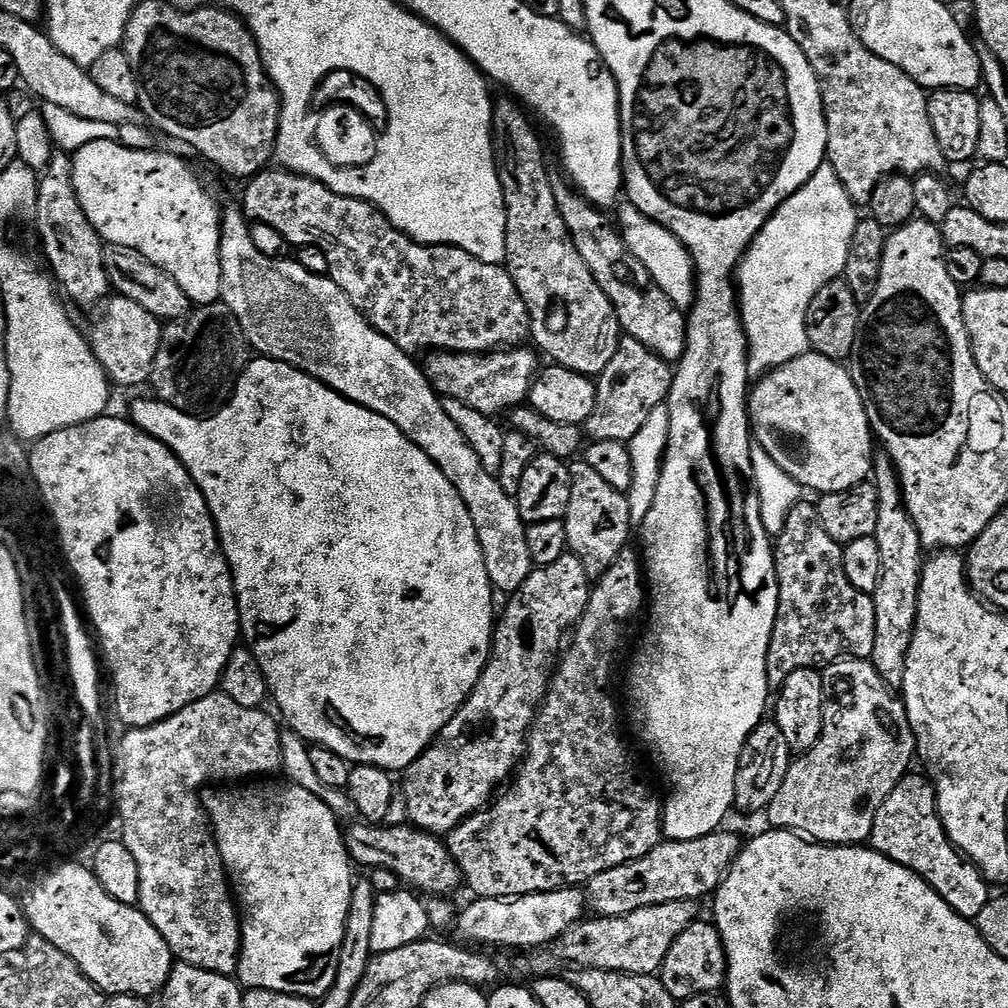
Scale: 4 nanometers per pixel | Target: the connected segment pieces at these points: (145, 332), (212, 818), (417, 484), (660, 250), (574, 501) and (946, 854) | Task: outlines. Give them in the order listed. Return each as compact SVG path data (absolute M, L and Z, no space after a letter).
M113 295L111 299L103 305L104 313L100 316L100 321L93 326L90 331L90 343L92 352L98 358L102 370L108 375L109 381L120 388L136 388L139 384L147 385L152 379L154 370L154 358L158 358L158 346L162 342L164 324L154 314L150 314L144 307L138 306L138 302L130 302L130 298Z
M248 782L243 786L208 786L203 789L202 799L204 808L208 811L208 818L212 831L216 834L216 845L228 872L230 887L238 901L238 912L242 917L242 935L240 937L240 967L238 980L245 989L261 988L271 992L281 992L291 996L307 996L309 998L323 998L334 986L334 974L338 974L338 954L342 950L342 938L346 934L346 914L350 910L350 898L354 883L354 865L348 859L348 851L344 845L342 824L336 821L336 812L322 798L310 794L302 786L291 782L284 784L268 784L272 782Z
M249 359L232 392L232 399L215 414L203 418L188 416L161 400L149 398L133 402L130 419L146 434L166 445L182 461L202 490L216 523L216 533L220 536L220 549L232 571L236 601L240 603L243 639L250 645L254 658L258 658L258 666L262 666L266 674L268 691L280 707L282 720L284 715L283 723L307 740L309 745L334 750L334 754L353 766L372 764L375 768L386 768L392 774L407 770L428 749L446 722L450 722L450 718L454 718L456 711L468 701L468 695L474 690L492 655L494 589L486 574L486 562L474 530L474 518L470 518L470 510L466 502L462 502L462 494L454 490L454 482L450 482L450 478L446 478L436 463L417 444L410 442L410 438L406 438L394 422L340 396L302 369L277 360Z
M627 202L621 203L620 220L618 219L618 228L624 237L626 246L642 266L654 278L654 282L682 310L691 309L692 301L696 298L696 267L692 265L692 253L685 248L674 233L666 230L658 222L646 218L634 205Z
M583 462L568 464L572 479L570 506L563 521L566 526L568 552L582 562L589 578L599 578L614 566L614 562L629 547L628 535L633 535L634 525L630 518L630 506L625 493L614 490L590 465Z
M927 775L903 776L898 782L898 786L894 786L894 790L890 790L890 798L886 798L886 802L882 802L882 810L878 810L878 814L874 818L874 830L870 844L875 851L882 853L886 858L902 865L903 868L909 868L916 876L921 876L962 918L975 921L976 916L982 914L982 906L986 906L989 902L990 885L988 881L971 860L957 852L942 826L940 812L936 808L936 786Z

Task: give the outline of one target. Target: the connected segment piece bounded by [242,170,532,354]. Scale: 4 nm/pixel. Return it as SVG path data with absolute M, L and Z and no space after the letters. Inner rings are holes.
M265 170L259 172L259 174L251 177L243 185L243 188L245 188L242 211L245 217L257 224L274 226L274 230L278 230L278 234L282 234L284 241L289 245L296 244L295 247L297 249L307 248L309 246L320 248L322 254L326 254L328 276L331 280L343 290L346 298L350 298L350 302L354 302L354 306L368 319L370 326L374 326L374 330L386 334L386 338L390 338L390 342L394 342L394 346L398 346L402 351L409 354L417 354L416 352L424 352L423 354L432 354L435 352L482 353L494 352L505 348L515 348L523 345L529 339L532 331L530 314L526 310L526 302L522 302L522 294L518 294L518 286L514 286L514 278L510 278L507 267L491 264L490 262L482 262L478 258L474 258L474 254L470 254L466 250L455 248L449 244L420 244L417 240L410 239L406 233L398 231L374 205L367 204L364 200L338 194L334 190L330 190L322 182L318 182L309 176L299 176L297 172L272 171Z

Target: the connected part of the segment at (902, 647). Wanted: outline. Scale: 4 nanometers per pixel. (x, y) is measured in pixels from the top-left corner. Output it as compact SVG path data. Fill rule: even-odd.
M880 450L875 453L870 480L878 490L878 526L875 537L878 551L882 553L882 578L878 578L878 590L871 593L876 623L871 661L889 688L900 690L904 687L906 654L916 629L918 590L920 575L924 573L926 563L926 549L906 510L900 476L887 452Z

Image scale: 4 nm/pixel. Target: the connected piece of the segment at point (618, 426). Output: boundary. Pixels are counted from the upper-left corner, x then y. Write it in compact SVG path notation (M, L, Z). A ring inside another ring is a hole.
M624 336L614 358L610 358L606 370L602 370L598 378L594 414L590 414L586 425L587 439L627 444L638 430L642 430L646 418L650 418L655 408L667 401L673 375L674 368L669 361L642 346L642 342Z

